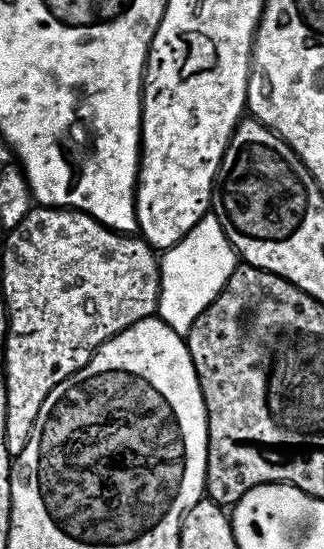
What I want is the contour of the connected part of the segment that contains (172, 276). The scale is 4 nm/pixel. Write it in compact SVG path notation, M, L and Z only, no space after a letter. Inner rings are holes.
M207 215L179 243L164 250L159 257L159 316L173 330L182 335L188 334L189 328L199 319L199 315L223 291L223 287L231 279L233 272L239 268L239 258L233 244L221 225L220 216Z

